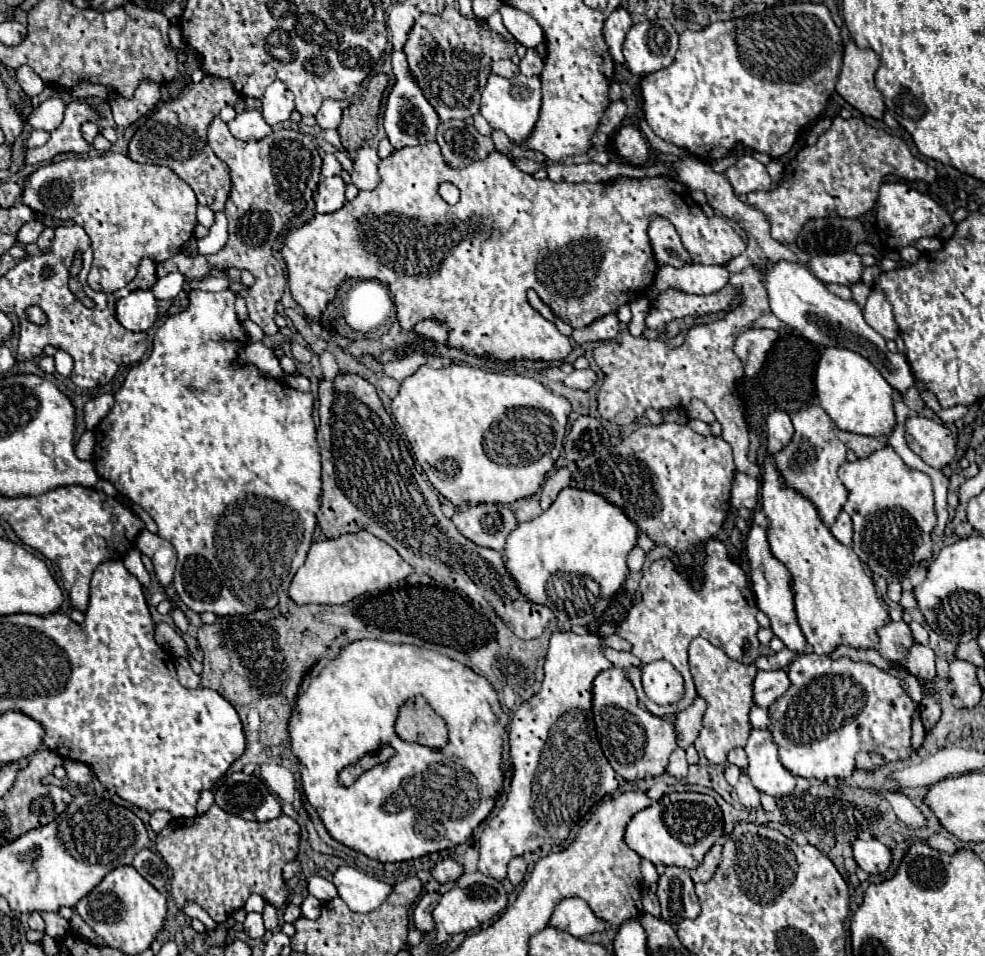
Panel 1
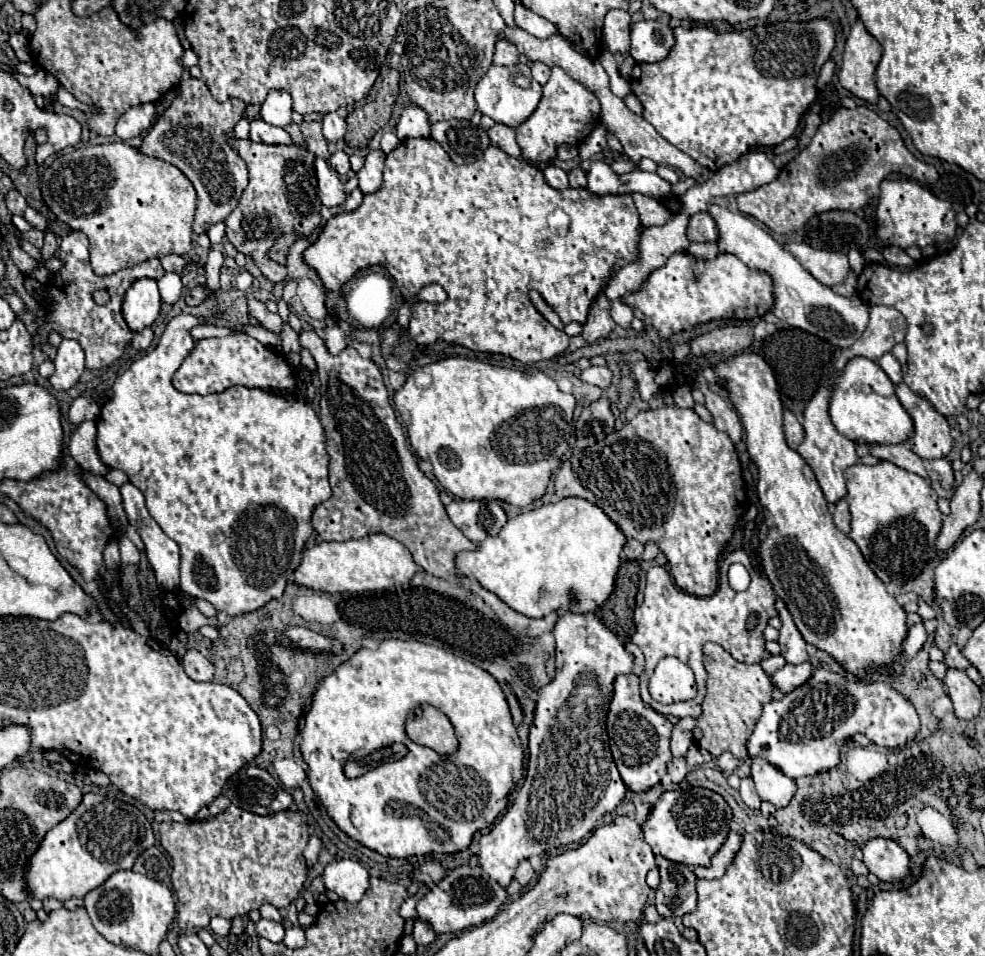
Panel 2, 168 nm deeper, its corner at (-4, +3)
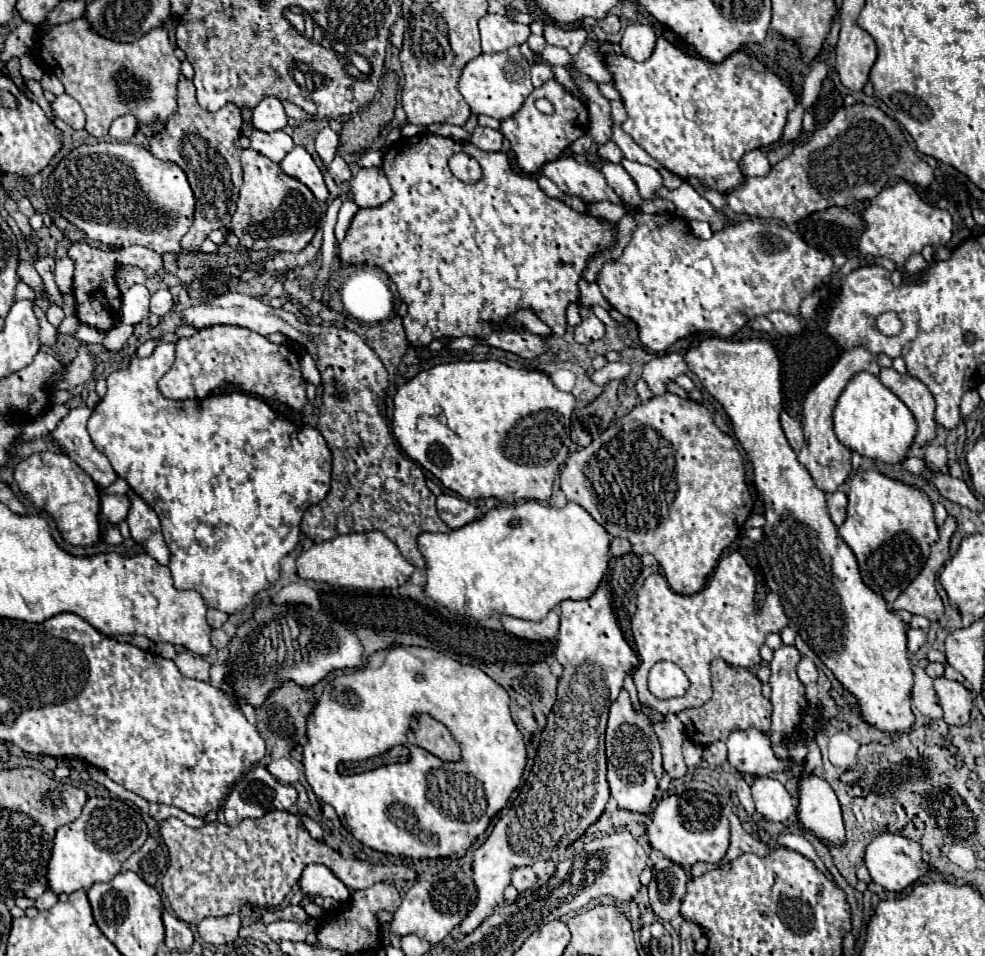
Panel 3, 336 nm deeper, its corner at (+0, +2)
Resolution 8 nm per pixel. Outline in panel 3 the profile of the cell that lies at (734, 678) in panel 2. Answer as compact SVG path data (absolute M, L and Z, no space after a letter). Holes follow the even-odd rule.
M718 657L712 661L710 673L712 673L712 691L714 691L710 701L706 701L702 707L678 713L678 719L684 723L686 735L692 743L710 745L716 741L726 741L732 729L748 729L748 727L758 727L762 731L770 729L772 705L766 697L762 697L762 683L750 669L726 665L726 661Z

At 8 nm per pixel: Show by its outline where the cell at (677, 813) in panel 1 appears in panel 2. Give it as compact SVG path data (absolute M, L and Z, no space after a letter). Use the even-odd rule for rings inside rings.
M706 788L664 792L644 822L644 838L654 854L688 866L710 866L712 856L724 844L732 822L732 810L724 798Z

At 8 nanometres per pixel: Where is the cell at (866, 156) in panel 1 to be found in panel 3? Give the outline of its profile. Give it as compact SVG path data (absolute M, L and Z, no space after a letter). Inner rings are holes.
M856 103L842 107L806 143L776 163L766 177L746 179L742 187L730 191L728 205L736 213L778 219L790 225L832 205L848 207L856 201L874 199L890 177L928 187L934 181L934 171L910 149L898 121L890 119L878 107Z

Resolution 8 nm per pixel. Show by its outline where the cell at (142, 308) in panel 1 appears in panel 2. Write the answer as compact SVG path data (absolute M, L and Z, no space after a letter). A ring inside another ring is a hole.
M152 278L136 280L124 296L122 312L128 328L132 332L140 332L142 328L150 326L160 314L160 294L158 284Z

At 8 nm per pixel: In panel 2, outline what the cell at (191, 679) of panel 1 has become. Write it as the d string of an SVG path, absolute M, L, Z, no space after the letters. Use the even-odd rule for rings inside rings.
M188 650L186 656L182 658L182 666L192 680L198 680L198 682L210 682L212 680L214 664L208 658L204 658L198 650Z

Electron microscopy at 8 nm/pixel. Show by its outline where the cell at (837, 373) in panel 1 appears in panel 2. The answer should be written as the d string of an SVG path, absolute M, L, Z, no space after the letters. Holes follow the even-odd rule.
M852 358L844 372L836 376L830 400L830 418L836 430L852 442L902 444L914 434L914 422L896 398L892 380L868 358Z

